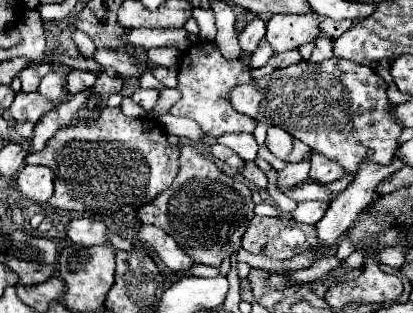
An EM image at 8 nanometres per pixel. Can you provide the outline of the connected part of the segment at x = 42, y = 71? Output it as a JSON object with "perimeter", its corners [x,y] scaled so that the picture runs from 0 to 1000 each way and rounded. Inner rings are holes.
{"perimeter":[[[80,204],[80,211],[65,211],[61,224],[51,224],[46,249],[56,262],[56,294],[90,294],[94,281],[94,262],[109,236],[119,236],[128,217],[119,204]]]}

